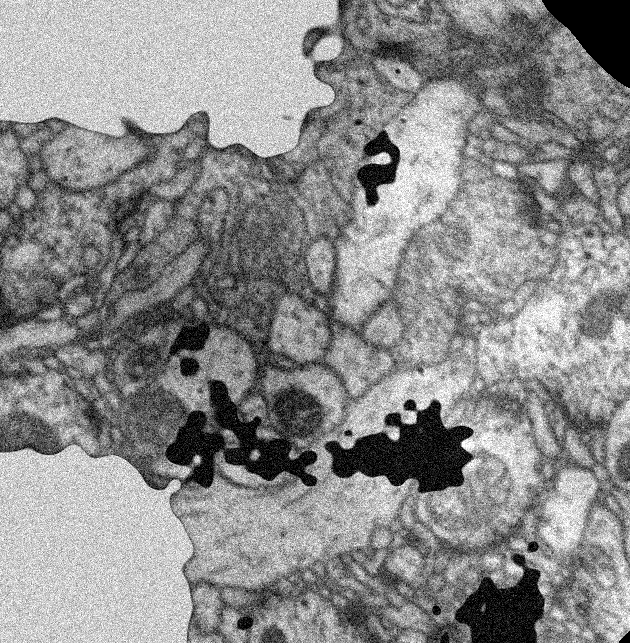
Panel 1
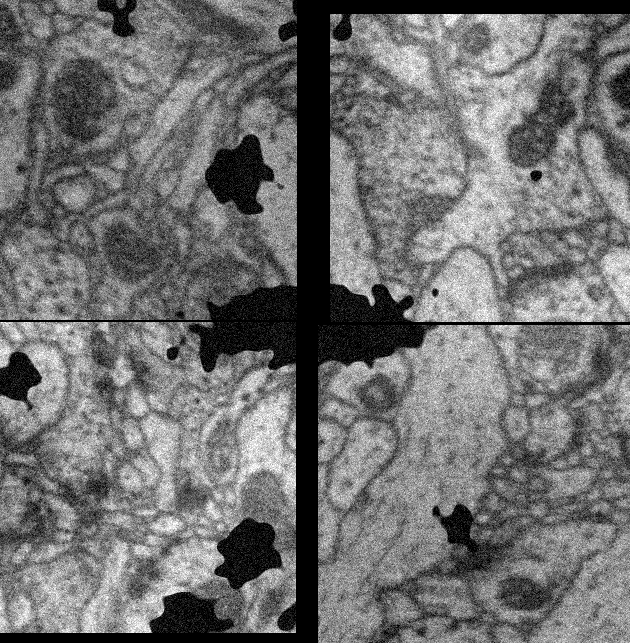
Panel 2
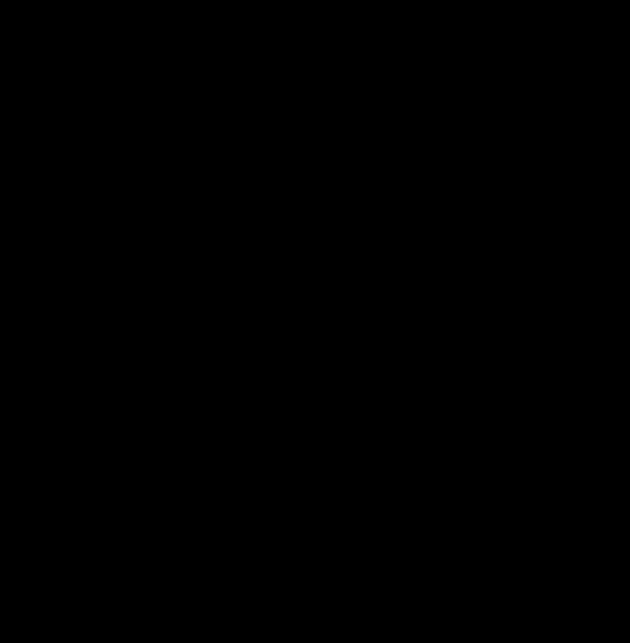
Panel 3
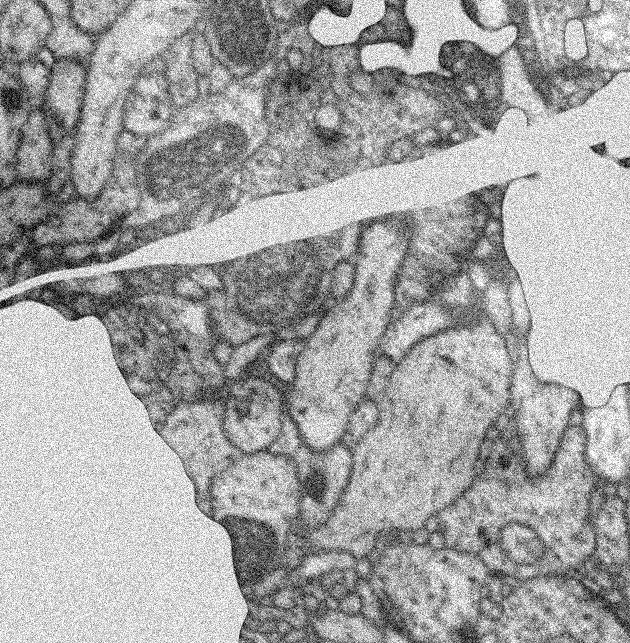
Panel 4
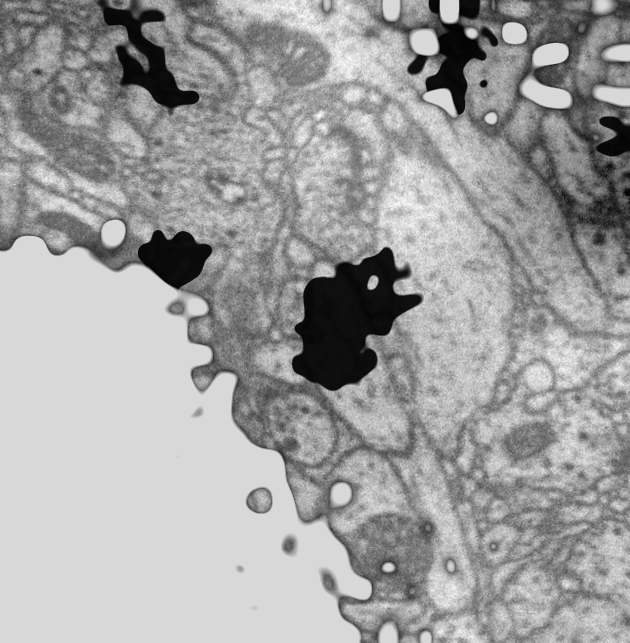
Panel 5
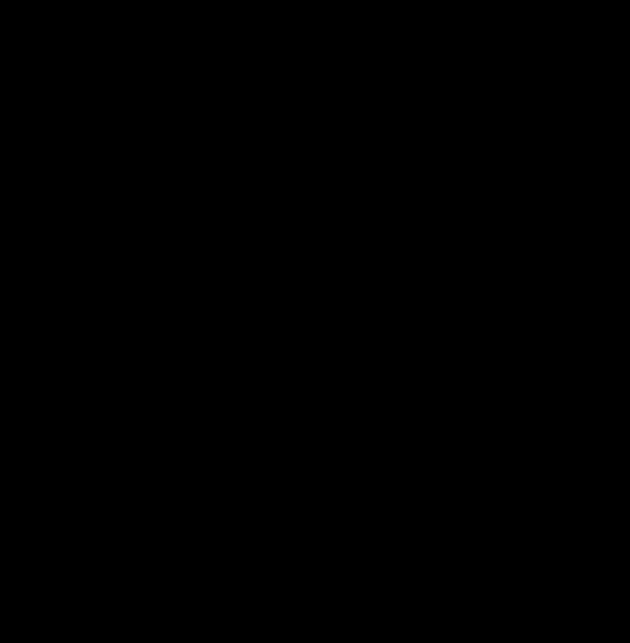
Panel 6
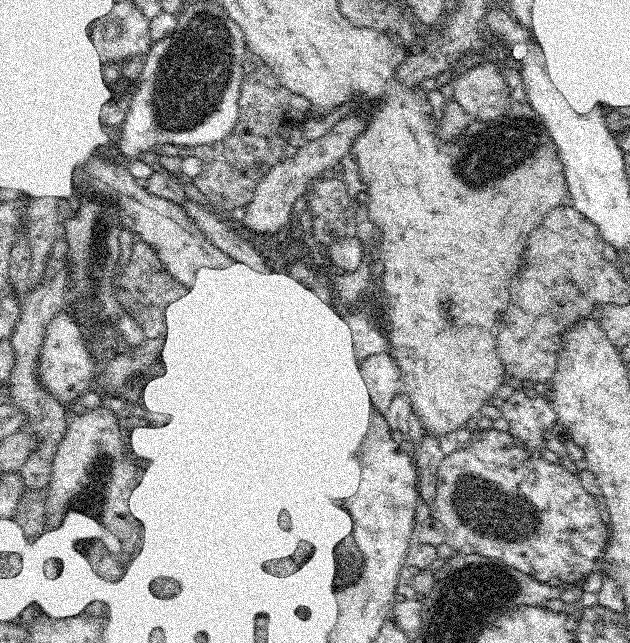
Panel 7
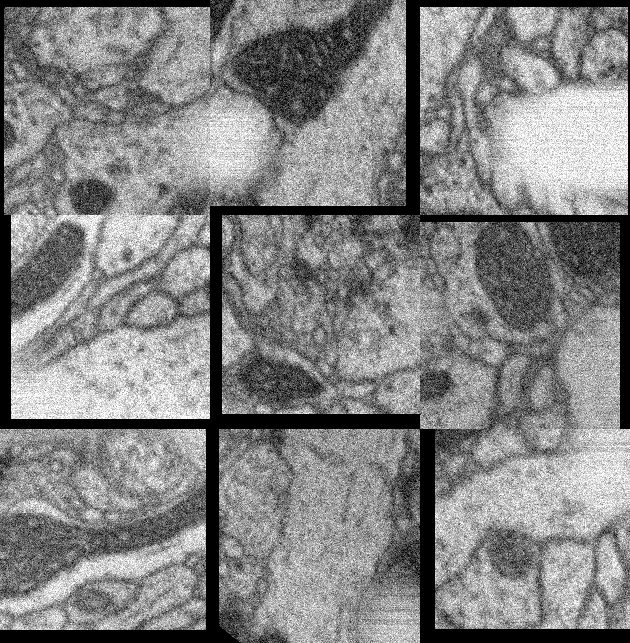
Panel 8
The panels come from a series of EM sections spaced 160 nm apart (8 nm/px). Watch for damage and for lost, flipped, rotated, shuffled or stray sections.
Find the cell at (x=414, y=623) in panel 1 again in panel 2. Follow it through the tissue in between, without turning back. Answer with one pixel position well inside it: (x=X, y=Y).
(x=566, y=483)

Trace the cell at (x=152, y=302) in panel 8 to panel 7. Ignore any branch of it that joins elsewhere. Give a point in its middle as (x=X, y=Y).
(x=1, y=326)

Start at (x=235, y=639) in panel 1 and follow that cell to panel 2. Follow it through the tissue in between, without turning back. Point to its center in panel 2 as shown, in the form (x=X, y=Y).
(x=440, y=595)

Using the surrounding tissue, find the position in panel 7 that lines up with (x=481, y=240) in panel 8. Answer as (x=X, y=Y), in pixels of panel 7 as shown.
(x=543, y=519)

